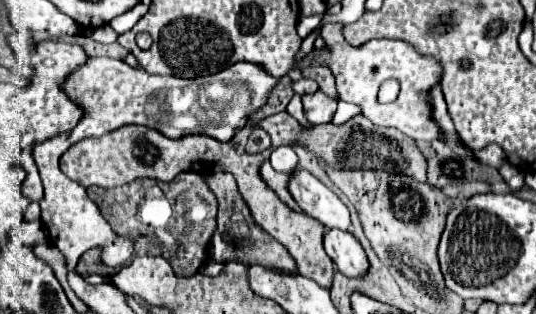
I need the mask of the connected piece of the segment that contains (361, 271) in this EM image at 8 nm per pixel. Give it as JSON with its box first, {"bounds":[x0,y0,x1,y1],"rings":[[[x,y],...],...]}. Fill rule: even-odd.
{"bounds":[323,228,369,278],"rings":[[[337,228],[327,230],[323,244],[325,252],[329,254],[329,258],[341,274],[353,278],[365,278],[369,274],[369,258],[351,232],[343,232]]]}

